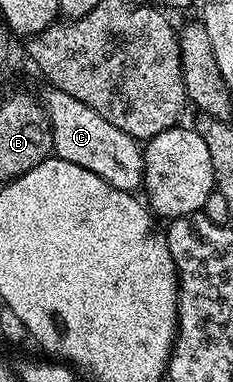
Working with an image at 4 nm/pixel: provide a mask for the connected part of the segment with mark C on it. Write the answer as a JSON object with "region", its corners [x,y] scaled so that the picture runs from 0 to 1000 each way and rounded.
{"region":[[[202,228],[189,236],[176,272],[219,325],[232,408],[330,427],[330,437],[365,437],[365,448],[399,448],[399,458],[541,505],[609,497],[622,448],[614,380],[519,343],[519,332],[485,332],[468,312],[433,312],[433,301],[416,301],[399,280],[365,280],[348,259],[313,259],[313,249],[279,249],[279,238],[258,233]]]}

